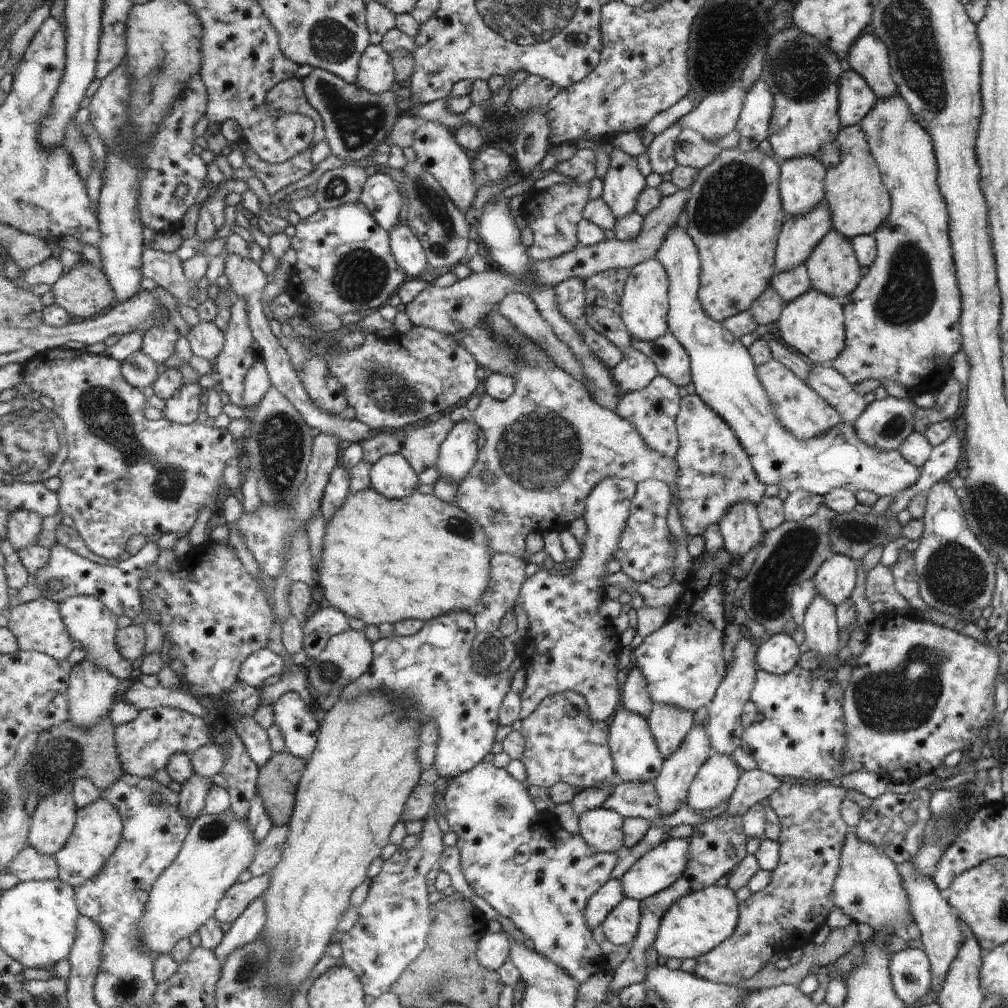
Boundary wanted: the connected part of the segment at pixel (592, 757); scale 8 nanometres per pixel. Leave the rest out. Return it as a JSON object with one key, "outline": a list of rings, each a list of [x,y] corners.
{"outline":[[[573,691],[549,696],[532,716],[521,721],[519,732],[526,742],[522,762],[530,785],[550,790],[555,784],[563,782],[577,790],[587,790],[618,784],[612,748],[608,744],[610,722],[593,718],[585,696]]]}

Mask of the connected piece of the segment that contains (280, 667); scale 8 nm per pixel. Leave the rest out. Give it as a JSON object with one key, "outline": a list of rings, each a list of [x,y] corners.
{"outline":[[[271,647],[255,652],[241,666],[238,680],[247,682],[249,686],[261,687],[267,678],[274,674],[282,675],[285,672],[283,656],[275,654]]]}

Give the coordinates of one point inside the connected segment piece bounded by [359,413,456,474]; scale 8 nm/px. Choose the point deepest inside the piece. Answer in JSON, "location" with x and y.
{"location":[420,444]}

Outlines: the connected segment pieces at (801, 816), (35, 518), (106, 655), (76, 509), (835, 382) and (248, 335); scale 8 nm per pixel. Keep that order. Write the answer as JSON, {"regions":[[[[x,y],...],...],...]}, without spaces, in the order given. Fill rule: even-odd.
{"regions":[[[[824,782],[817,785],[781,783],[777,790],[768,795],[766,800],[781,826],[777,838],[778,862],[771,872],[771,882],[760,892],[752,893],[747,900],[740,902],[736,930],[712,951],[697,959],[696,975],[709,982],[733,985],[739,980],[751,978],[776,955],[795,948],[801,949],[812,942],[813,934],[819,926],[825,925],[828,914],[834,909],[831,886],[839,870],[843,841],[850,831],[839,812],[841,800],[844,799],[845,790],[841,786],[835,787]]],[[[15,510],[9,516],[8,542],[11,542],[17,551],[35,546],[41,528],[43,528],[43,518],[39,514],[29,510]]],[[[75,596],[67,598],[60,604],[60,614],[64,618],[65,627],[73,640],[85,650],[86,657],[93,660],[97,666],[109,670],[119,680],[129,680],[133,674],[133,664],[127,660],[116,646],[117,620],[119,616],[111,612],[101,600],[93,596]]],[[[67,348],[51,349],[43,354],[36,354],[31,359],[22,364],[21,382],[27,385],[33,392],[41,393],[44,396],[51,398],[54,402],[53,411],[63,422],[64,436],[67,444],[67,460],[61,464],[61,471],[59,478],[62,481],[62,488],[58,492],[60,497],[62,514],[69,514],[75,520],[77,531],[81,532],[84,542],[94,554],[103,557],[107,560],[122,559],[125,555],[128,543],[133,536],[145,536],[148,539],[156,539],[161,535],[168,533],[175,533],[178,537],[186,535],[191,528],[197,524],[197,518],[201,514],[203,508],[207,506],[212,510],[216,509],[218,492],[225,491],[223,483],[223,470],[227,468],[227,462],[235,456],[239,457],[243,452],[243,447],[239,441],[235,441],[235,434],[229,432],[226,428],[217,428],[213,426],[206,426],[205,424],[195,422],[191,425],[175,424],[167,417],[153,422],[145,418],[145,409],[148,408],[148,399],[145,398],[142,390],[135,388],[123,378],[121,374],[122,362],[109,356],[88,354],[86,351],[67,350]],[[119,480],[126,480],[127,486],[120,489],[117,486]]],[[[811,364],[805,384],[825,400],[845,422],[855,422],[866,408],[862,396],[855,393],[853,386],[828,365]]],[[[235,297],[232,304],[230,320],[225,330],[223,330],[225,336],[224,350],[217,360],[215,370],[220,377],[223,391],[230,398],[230,403],[245,408],[245,398],[243,398],[243,394],[245,394],[245,378],[255,362],[263,361],[263,352],[259,342],[255,340],[255,336],[253,336],[253,332],[250,330],[247,302]]]]}

